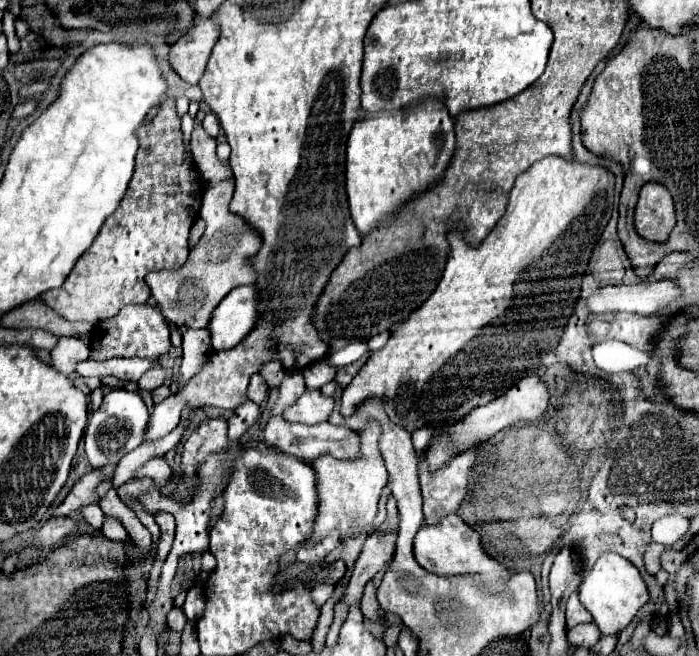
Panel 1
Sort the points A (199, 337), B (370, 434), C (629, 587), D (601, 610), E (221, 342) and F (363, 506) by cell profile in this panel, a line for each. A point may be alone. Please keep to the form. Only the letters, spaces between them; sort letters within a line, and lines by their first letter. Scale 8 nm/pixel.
A
B F
C D
E

